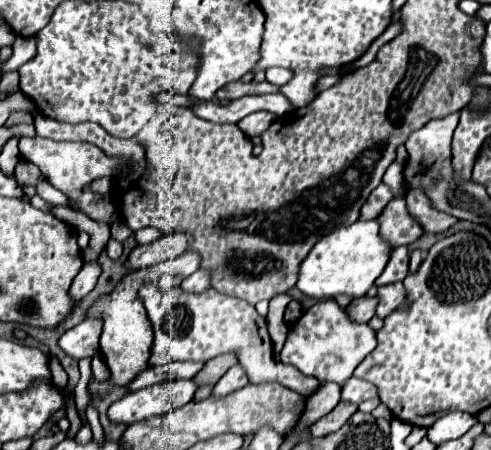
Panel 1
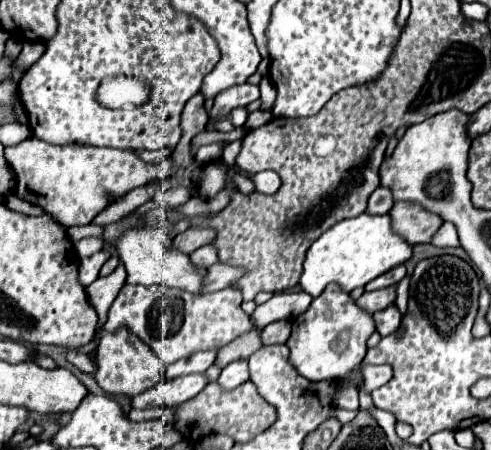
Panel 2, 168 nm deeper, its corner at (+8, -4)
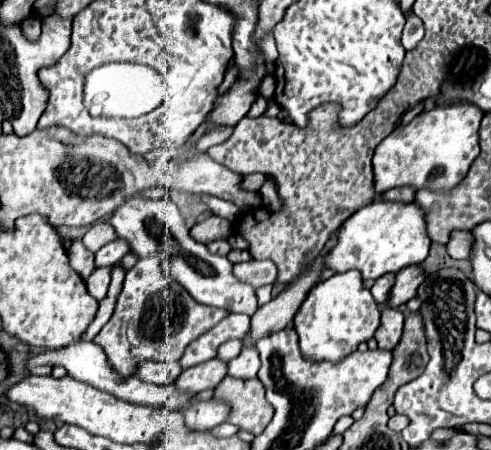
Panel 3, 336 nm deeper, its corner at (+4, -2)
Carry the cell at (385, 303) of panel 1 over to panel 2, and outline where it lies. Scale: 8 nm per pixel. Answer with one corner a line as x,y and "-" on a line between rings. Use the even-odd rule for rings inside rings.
394,305
386,307
386,309
374,313
374,321
376,321
376,331
382,337
386,337
400,327
400,311

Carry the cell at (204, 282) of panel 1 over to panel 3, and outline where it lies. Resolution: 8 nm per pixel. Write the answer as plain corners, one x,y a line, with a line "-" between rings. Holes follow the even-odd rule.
246,261
246,263
236,263
234,271
236,279
254,285
254,289
262,287
262,285
272,285
276,279
276,265
272,261

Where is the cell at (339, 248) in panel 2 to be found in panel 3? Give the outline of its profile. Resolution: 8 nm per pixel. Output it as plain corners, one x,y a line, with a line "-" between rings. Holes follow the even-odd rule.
374,201
342,223
336,233
336,245
324,255
324,265
334,273
358,269
362,279
376,279
384,273
398,273
408,265
422,263
428,257
428,247
424,211
416,203

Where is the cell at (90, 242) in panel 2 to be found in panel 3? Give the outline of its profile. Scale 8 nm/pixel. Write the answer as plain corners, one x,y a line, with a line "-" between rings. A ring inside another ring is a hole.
96,223
90,227
90,231
82,237
82,243
90,249
90,251
98,251
104,243
110,243
116,239
116,231
112,229
112,225
108,223

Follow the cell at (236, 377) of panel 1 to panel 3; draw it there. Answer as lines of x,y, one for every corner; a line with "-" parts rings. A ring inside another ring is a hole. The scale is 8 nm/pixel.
244,347
238,357
228,361
228,375
236,379
254,379
260,369
260,357
256,347

